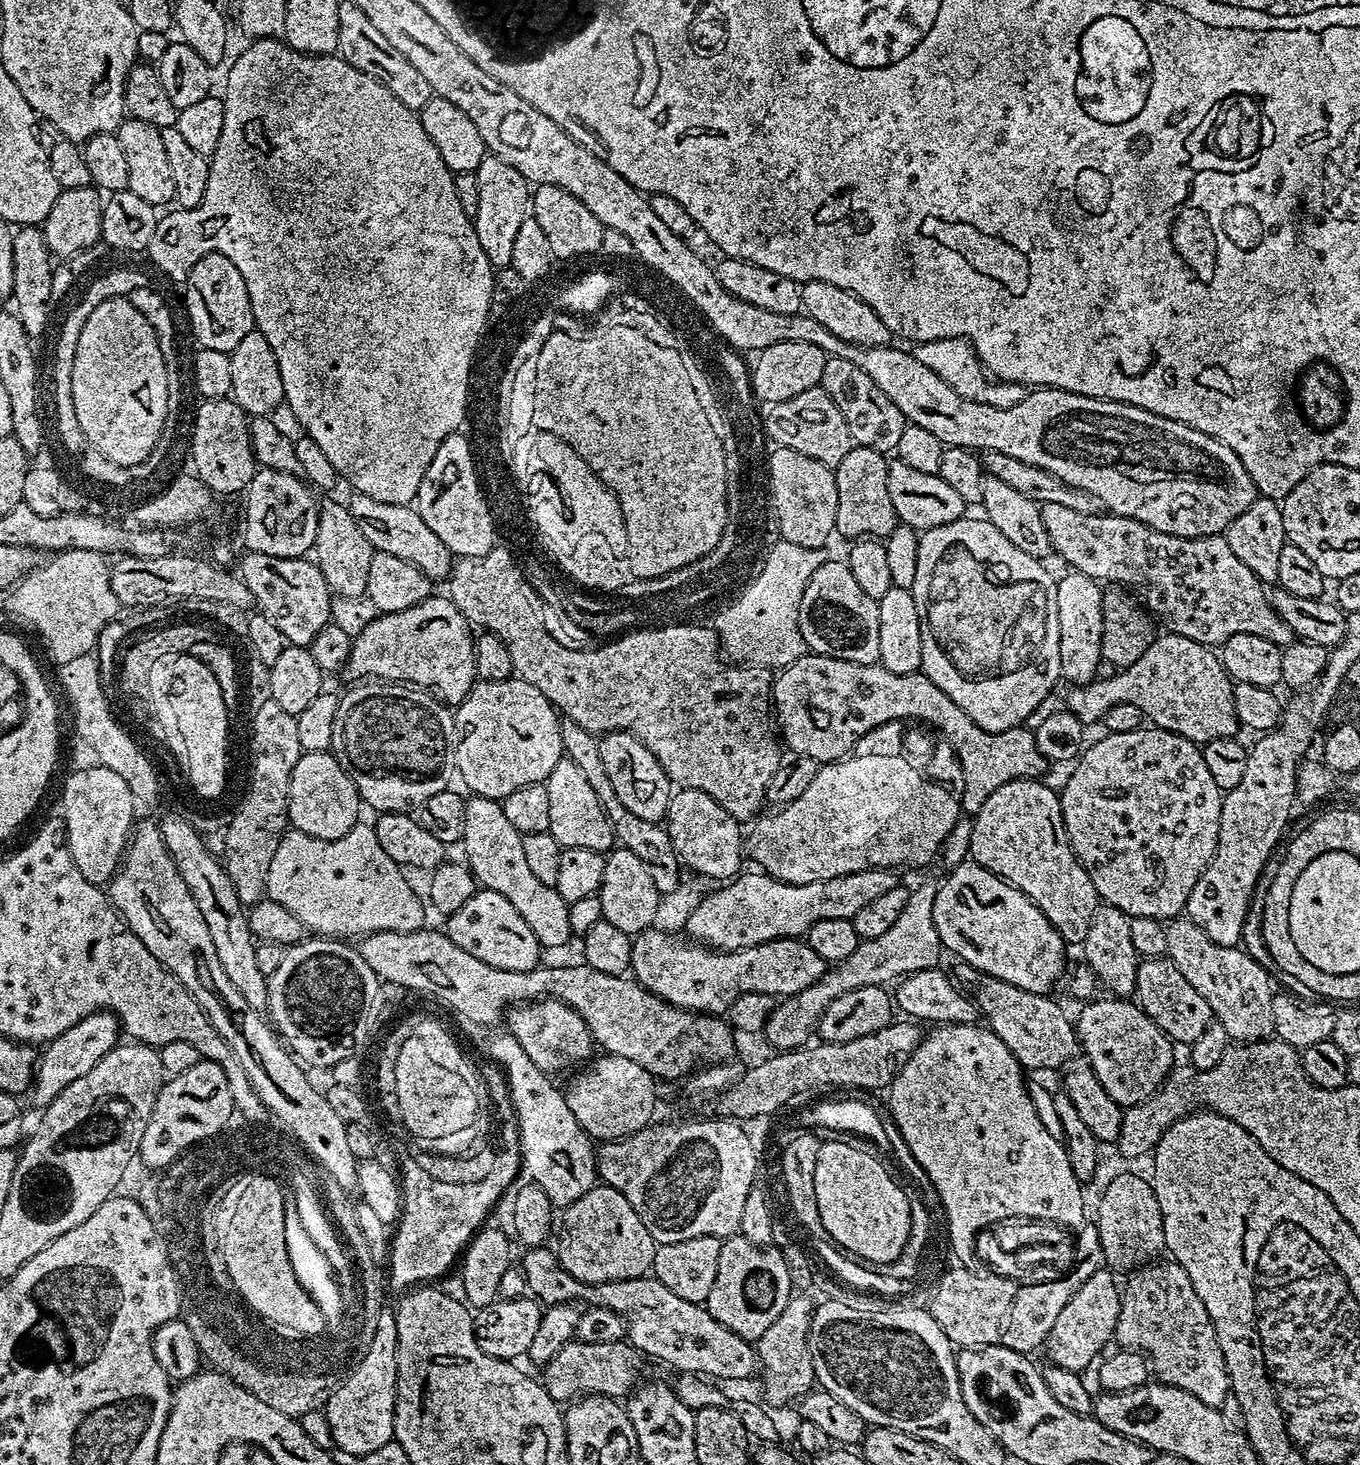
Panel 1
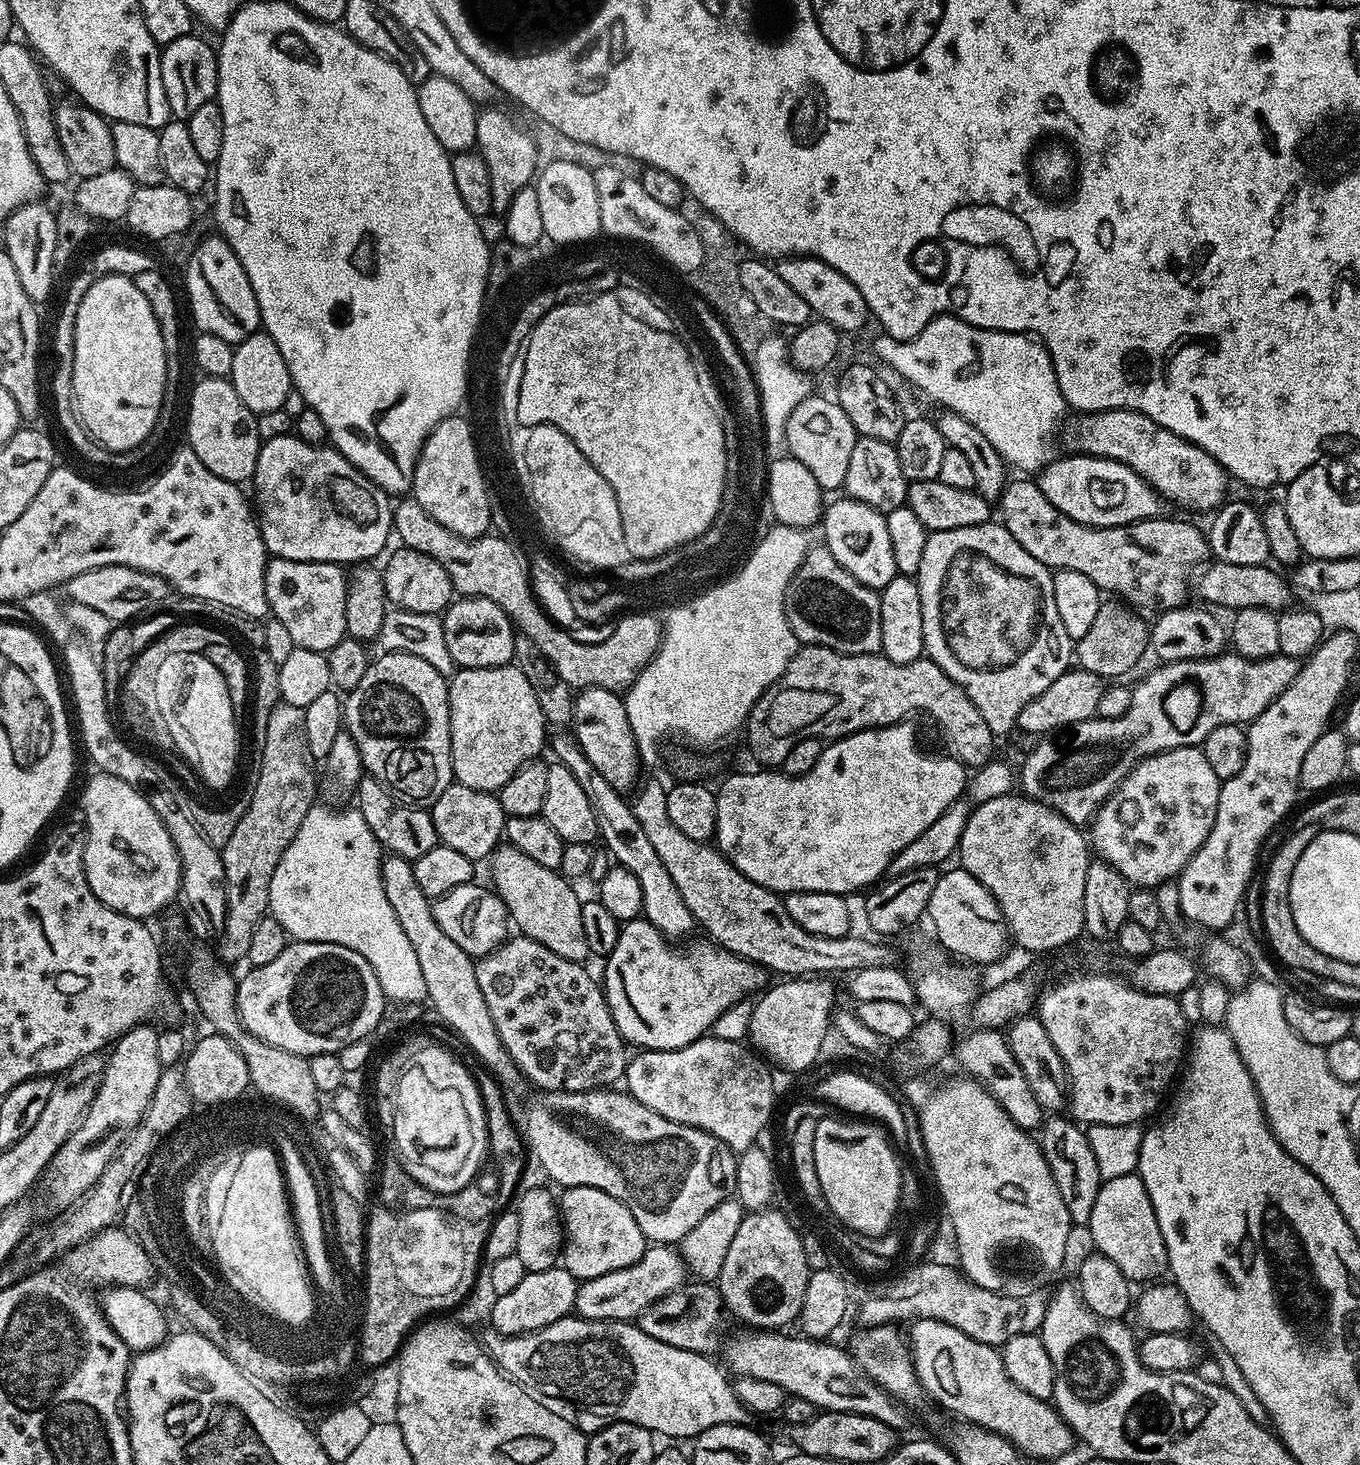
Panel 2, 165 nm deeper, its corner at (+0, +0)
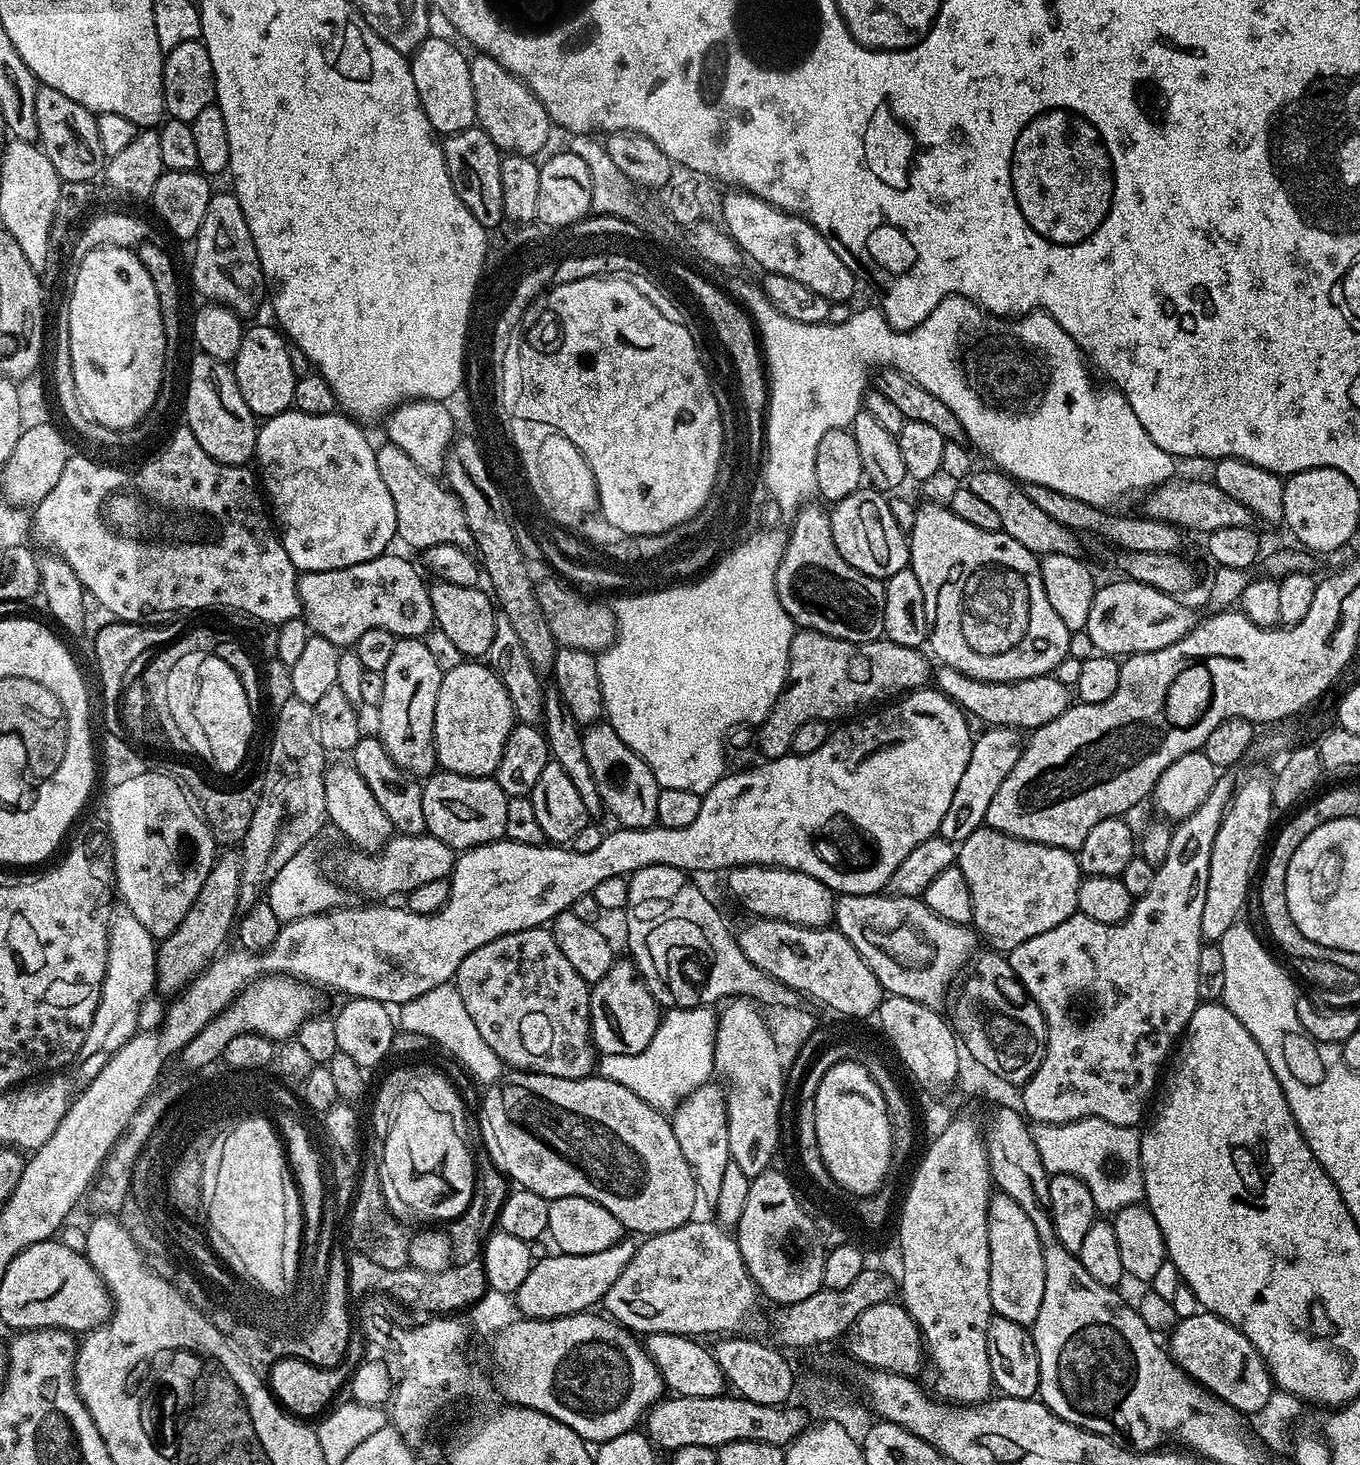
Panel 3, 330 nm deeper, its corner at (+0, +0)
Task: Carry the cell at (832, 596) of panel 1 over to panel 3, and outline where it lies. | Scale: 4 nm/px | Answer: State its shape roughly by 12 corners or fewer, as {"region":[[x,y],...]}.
{"region":[[813,502],[791,521],[778,598],[801,629],[884,636],[884,584],[838,554]]}

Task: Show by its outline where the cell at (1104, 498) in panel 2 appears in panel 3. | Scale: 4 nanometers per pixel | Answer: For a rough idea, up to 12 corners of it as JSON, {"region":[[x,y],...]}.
{"region":[[1173,478],[1143,511],[1181,530],[1253,527],[1254,517],[1211,479]]}

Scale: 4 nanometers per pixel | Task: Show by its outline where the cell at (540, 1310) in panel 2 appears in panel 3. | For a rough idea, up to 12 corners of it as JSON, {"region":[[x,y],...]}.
{"region":[[637,1241],[533,1263],[514,1293],[521,1317],[595,1309]]}

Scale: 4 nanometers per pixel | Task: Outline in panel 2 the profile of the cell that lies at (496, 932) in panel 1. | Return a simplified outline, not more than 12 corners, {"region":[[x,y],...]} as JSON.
{"region":[[479,882],[432,901],[438,930],[473,958],[510,936],[502,898]]}

